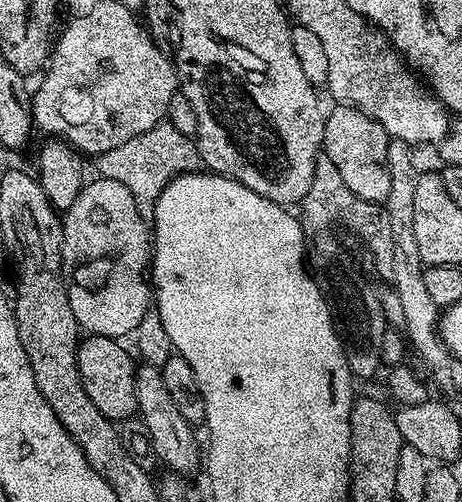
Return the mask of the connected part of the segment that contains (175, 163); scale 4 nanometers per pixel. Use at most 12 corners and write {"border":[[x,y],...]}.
{"border":[[160,122],[94,157],[102,179],[155,219],[173,177],[196,171],[196,141]]}

